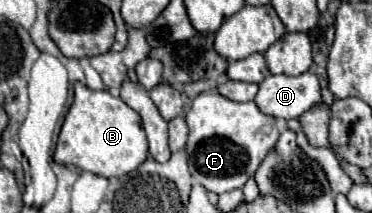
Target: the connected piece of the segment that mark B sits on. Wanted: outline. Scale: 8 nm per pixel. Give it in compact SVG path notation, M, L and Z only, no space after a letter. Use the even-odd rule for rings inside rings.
M75 84L75 100L65 116L53 160L63 166L75 166L83 172L93 172L103 178L119 178L133 172L147 160L147 138L141 128L141 118L121 98L111 96L107 90L95 92L85 84Z

